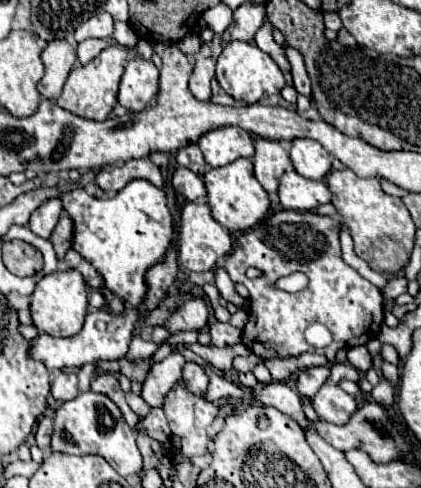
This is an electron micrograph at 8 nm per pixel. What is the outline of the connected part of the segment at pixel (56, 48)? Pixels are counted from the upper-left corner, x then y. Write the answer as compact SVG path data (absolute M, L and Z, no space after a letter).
M55 38L53 42L45 42L41 60L45 64L45 76L37 84L37 90L41 92L41 96L49 100L57 100L69 76L69 70L77 60L75 48L65 38Z

